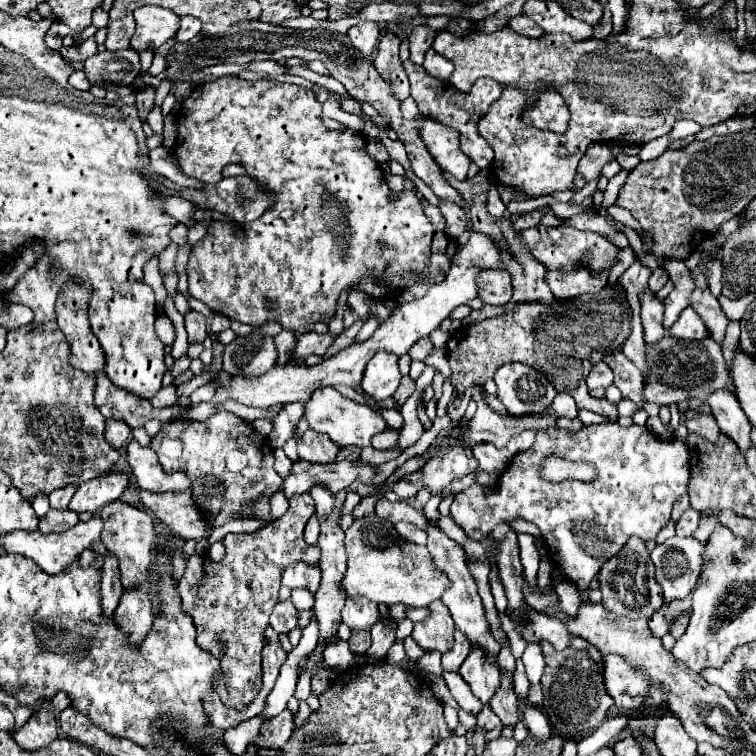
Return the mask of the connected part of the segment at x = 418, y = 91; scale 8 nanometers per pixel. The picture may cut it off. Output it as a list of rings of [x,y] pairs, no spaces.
[[[409,59],[403,62],[403,69],[405,69],[409,79],[410,96],[415,100],[420,113],[429,119],[441,121],[443,125],[449,125],[449,127],[457,129],[461,133],[461,149],[463,149],[463,153],[469,155],[471,161],[477,167],[481,167],[481,169],[489,167],[489,163],[493,161],[493,149],[479,135],[477,123],[489,111],[489,107],[499,99],[501,85],[495,83],[493,79],[479,79],[473,85],[471,93],[463,93],[463,91],[455,89],[451,83],[447,83],[447,81],[443,83],[443,81],[431,77],[425,69],[415,67]]]

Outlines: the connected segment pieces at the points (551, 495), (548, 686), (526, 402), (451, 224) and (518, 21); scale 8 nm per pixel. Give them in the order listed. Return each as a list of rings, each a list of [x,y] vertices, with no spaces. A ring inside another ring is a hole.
[[[603,421],[599,425],[583,427],[581,431],[567,431],[567,429],[551,427],[551,429],[537,433],[531,449],[517,453],[513,457],[507,471],[499,477],[499,487],[495,493],[487,495],[483,485],[473,485],[467,491],[455,495],[451,503],[451,517],[459,527],[465,529],[465,533],[471,539],[485,539],[489,537],[489,533],[493,531],[497,523],[511,521],[515,517],[535,523],[557,567],[561,567],[567,579],[573,581],[579,589],[587,589],[593,577],[599,573],[601,565],[607,559],[611,559],[627,543],[631,535],[639,535],[643,541],[653,541],[657,533],[667,525],[667,521],[671,519],[671,507],[675,499],[687,493],[687,483],[691,475],[689,459],[691,457],[689,457],[687,445],[683,441],[659,439],[653,433],[649,433],[647,427],[639,427],[639,425],[621,427],[619,423]],[[549,453],[565,453],[565,457],[575,459],[575,461],[577,459],[591,461],[597,467],[601,467],[601,471],[597,473],[597,479],[591,483],[579,483],[579,481],[545,483],[537,477],[537,465]]]
[[[573,637],[563,651],[555,651],[549,643],[543,643],[541,651],[545,657],[545,671],[541,677],[541,689],[545,697],[543,713],[551,721],[555,733],[577,739],[589,737],[613,707],[611,695],[605,691],[603,683],[601,653],[581,637]]]
[[[505,363],[495,373],[497,399],[511,415],[543,411],[557,395],[543,373],[523,363]]]
[[[439,199],[439,211],[447,221],[447,231],[467,231],[467,213],[459,209],[453,201],[443,201]]]
[[[519,15],[511,19],[509,27],[518,34],[526,37],[537,38],[543,36],[544,34],[543,29],[525,15]]]

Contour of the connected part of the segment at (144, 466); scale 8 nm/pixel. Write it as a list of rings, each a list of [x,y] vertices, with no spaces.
[[[135,439],[127,445],[127,461],[141,489],[153,493],[183,493],[191,489],[191,479],[185,473],[165,473],[157,461],[157,455],[139,445]]]

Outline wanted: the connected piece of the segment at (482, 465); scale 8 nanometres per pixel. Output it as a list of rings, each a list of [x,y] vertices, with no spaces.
[[[479,443],[473,447],[473,453],[479,461],[479,469],[487,471],[487,473],[497,473],[501,475],[503,469],[509,465],[511,453],[507,453],[507,449],[497,449],[491,443]]]

